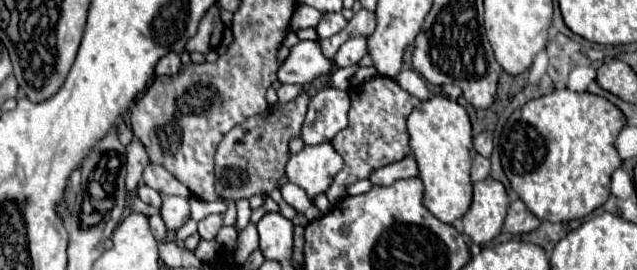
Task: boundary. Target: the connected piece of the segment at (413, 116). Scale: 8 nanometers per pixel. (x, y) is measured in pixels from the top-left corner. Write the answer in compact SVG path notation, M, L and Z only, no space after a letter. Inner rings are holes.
M434 95L414 107L408 115L408 135L410 149L420 169L420 179L424 181L424 205L440 221L454 223L460 219L472 203L472 181L470 181L470 163L472 163L472 127L470 117L462 105L446 95Z

